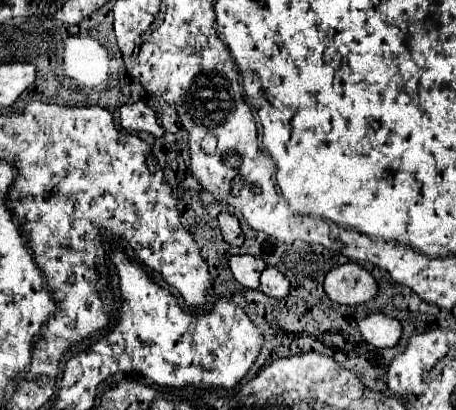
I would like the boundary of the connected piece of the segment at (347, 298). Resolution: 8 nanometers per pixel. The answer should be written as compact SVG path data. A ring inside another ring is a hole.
M358 263L334 267L324 279L326 295L342 305L358 305L376 297L378 285L374 277Z

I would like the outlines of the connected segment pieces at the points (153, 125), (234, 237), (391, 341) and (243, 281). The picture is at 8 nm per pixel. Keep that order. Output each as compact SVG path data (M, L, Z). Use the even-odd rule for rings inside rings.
M142 101L120 107L120 125L126 131L148 131L156 137L164 135L164 129L160 127L154 111Z
M220 213L218 215L218 225L220 225L222 237L224 237L226 243L236 245L236 247L240 247L244 243L244 233L240 229L240 223L238 223L236 215L232 215L232 213Z
M372 313L372 315L364 317L358 323L358 329L360 329L362 337L378 349L394 347L402 335L402 325L394 317L388 317L382 313Z
M234 255L230 257L230 271L236 281L248 289L258 289L260 273L266 269L266 263L260 257L252 255Z

